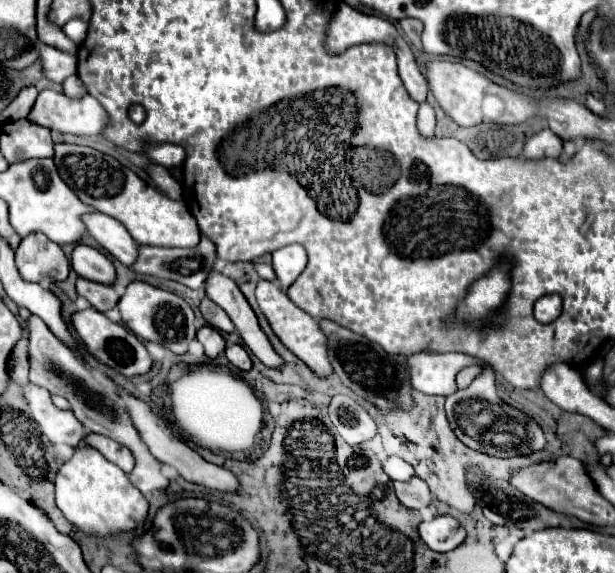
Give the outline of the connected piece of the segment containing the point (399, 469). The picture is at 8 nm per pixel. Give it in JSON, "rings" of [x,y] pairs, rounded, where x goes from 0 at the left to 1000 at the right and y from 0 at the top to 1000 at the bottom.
{"rings":[[[628,798],[628,801],[621,801],[621,818],[641,839],[654,839],[654,836],[660,839],[660,836],[673,832],[670,815],[663,815],[663,808],[657,801],[650,801],[650,798]]]}

